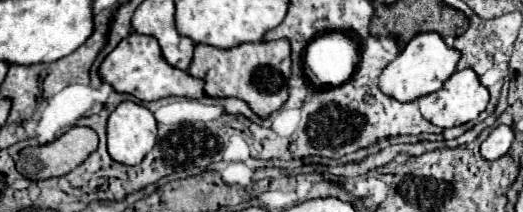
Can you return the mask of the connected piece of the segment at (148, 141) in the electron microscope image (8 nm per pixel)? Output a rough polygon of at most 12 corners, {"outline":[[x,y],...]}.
{"outline":[[122,101],[108,117],[108,153],[138,165],[156,145],[150,109]]}

